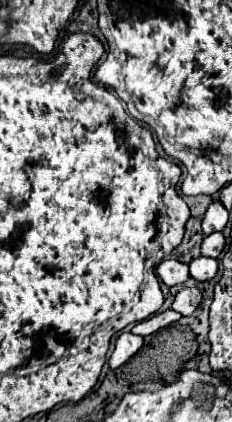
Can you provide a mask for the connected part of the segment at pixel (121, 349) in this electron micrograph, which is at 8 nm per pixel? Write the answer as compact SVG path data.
M124 331L118 335L116 339L116 347L114 347L114 353L110 355L108 359L108 367L110 369L118 369L122 363L126 363L140 347L144 345L144 339L130 333L130 331Z

